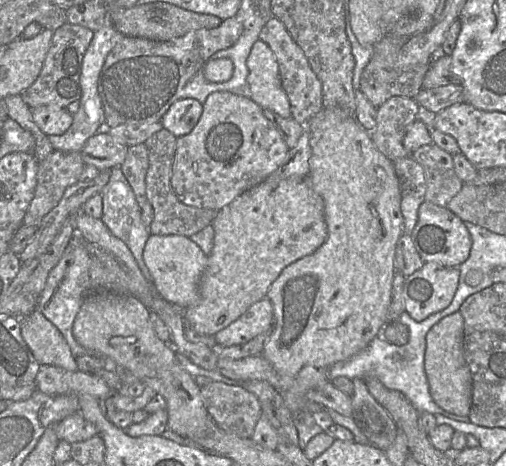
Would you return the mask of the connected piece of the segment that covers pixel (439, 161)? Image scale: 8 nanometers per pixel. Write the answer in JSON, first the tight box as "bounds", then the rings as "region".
{"bounds":[412,143,464,207],"region":[[[430,143],[418,148],[412,156],[425,173],[425,201],[447,207],[464,185],[455,173],[453,155],[435,143]]]}

